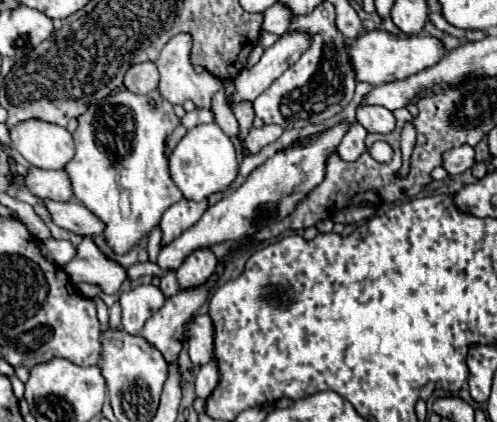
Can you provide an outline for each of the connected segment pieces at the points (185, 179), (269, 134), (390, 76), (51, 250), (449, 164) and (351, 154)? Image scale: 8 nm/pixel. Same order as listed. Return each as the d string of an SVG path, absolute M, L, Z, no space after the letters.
M202 124L192 130L178 142L170 154L170 172L174 184L180 188L186 200L202 202L216 192L226 192L232 182L238 178L238 158L232 140L222 132L218 124Z
M274 124L262 126L262 128L252 128L252 130L248 132L244 144L246 144L248 152L254 156L254 154L258 154L264 146L276 142L276 140L280 138L280 134L282 134L282 128L280 128L280 126L274 126Z
M374 30L374 32L366 32L354 42L348 42L348 52L356 68L356 80L364 80L376 86L376 84L408 78L416 74L416 70L434 66L444 56L444 44L436 36L388 36L388 32Z
M48 238L40 242L40 250L44 252L44 258L56 266L66 266L76 256L76 246L72 246L68 240Z
M460 146L452 148L442 154L442 166L446 168L448 174L462 174L464 170L474 166L474 148L472 146Z
M352 124L352 128L346 132L344 140L338 146L338 156L346 162L354 162L360 158L360 154L366 150L364 138L366 138L366 128L360 124Z

